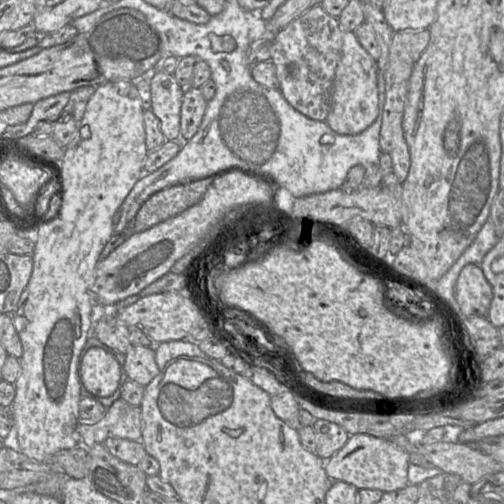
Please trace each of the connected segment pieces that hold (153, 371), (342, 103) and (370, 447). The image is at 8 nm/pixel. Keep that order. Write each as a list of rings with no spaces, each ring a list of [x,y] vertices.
[[[132,345],[125,356],[124,370],[130,380],[146,387],[159,374],[155,346]]]
[[[344,32],[342,56],[333,82],[326,123],[340,135],[357,135],[371,126],[378,115],[377,61],[359,43],[354,32]]]
[[[367,434],[350,435],[345,446],[325,461],[325,471],[332,481],[343,481],[358,490],[370,489],[392,492],[403,489],[408,483],[409,455],[390,439]]]

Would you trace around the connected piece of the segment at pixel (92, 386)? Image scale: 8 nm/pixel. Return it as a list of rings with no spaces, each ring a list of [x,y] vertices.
[[[91,347],[84,351],[80,362],[81,386],[87,390],[87,396],[94,399],[110,397],[119,387],[121,368],[116,358],[100,347]]]

